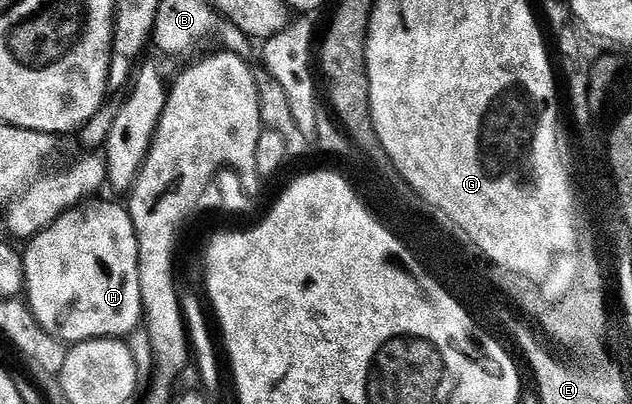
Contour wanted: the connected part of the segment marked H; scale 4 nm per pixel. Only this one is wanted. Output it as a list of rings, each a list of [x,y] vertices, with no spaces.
[[[91,199],[60,215],[44,231],[25,242],[22,253],[26,276],[24,297],[44,331],[63,343],[95,341],[97,337],[126,339],[143,324],[140,295],[140,251],[136,227],[125,204]]]

